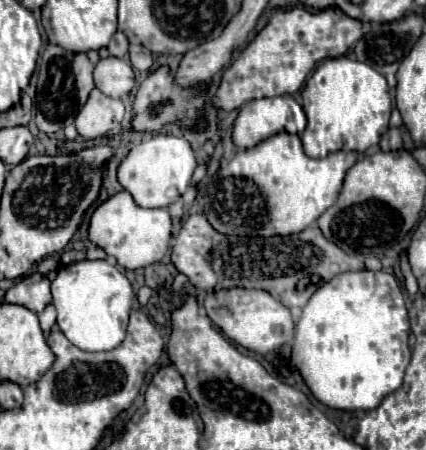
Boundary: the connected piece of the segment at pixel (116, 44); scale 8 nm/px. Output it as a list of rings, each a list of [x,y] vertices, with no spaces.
[[[115,32],[113,38],[111,38],[111,42],[109,42],[109,46],[107,46],[107,50],[113,56],[117,56],[117,58],[125,58],[127,56],[127,48],[129,48],[129,42],[127,42],[127,38],[125,38],[123,32]]]

